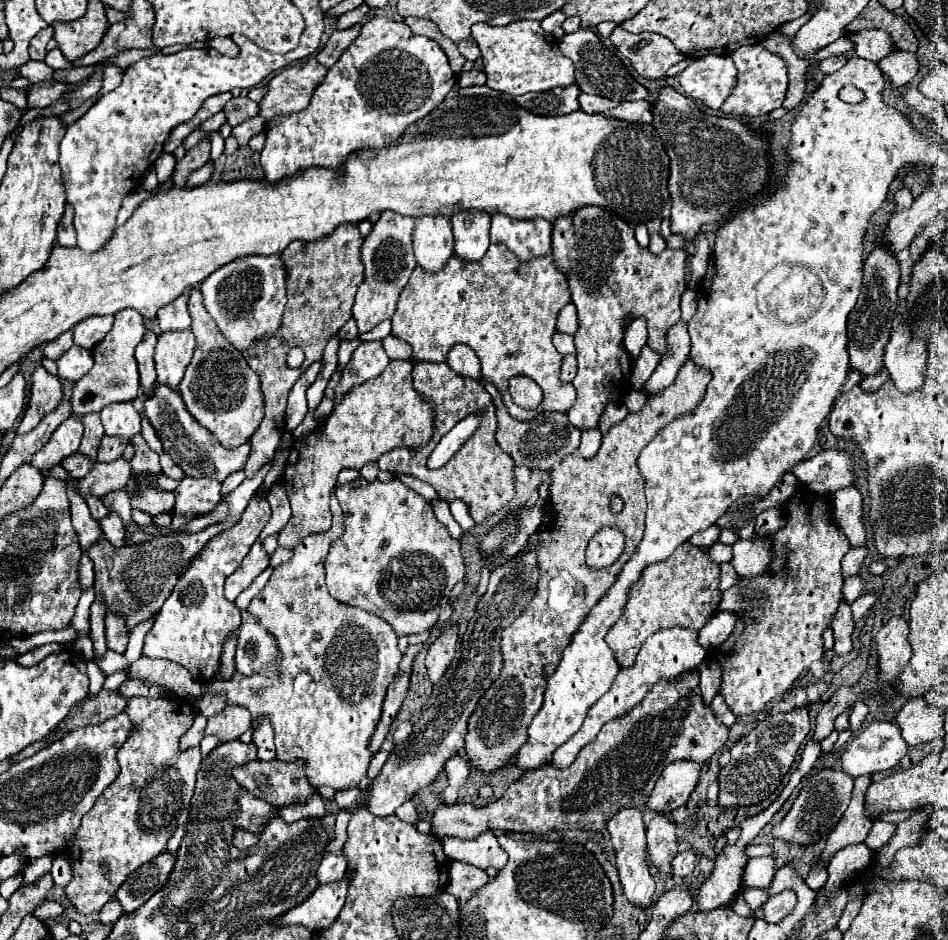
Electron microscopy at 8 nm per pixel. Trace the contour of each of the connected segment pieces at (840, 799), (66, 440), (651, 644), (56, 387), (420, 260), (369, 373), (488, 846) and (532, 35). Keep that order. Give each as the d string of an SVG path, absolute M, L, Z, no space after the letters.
M822 769L820 773L812 775L810 779L804 781L804 787L800 789L798 799L794 801L794 805L786 813L786 817L780 823L772 825L772 835L776 839L782 839L782 841L788 841L794 845L804 845L804 847L820 843L822 839L828 837L828 833L834 829L834 825L846 811L846 807L850 803L852 787L854 787L854 779L838 769L836 771Z
M72 415L70 419L66 419L50 437L50 441L32 455L32 463L36 469L46 471L52 469L56 465L62 463L62 459L66 459L68 455L76 453L80 447L80 439L82 439L82 423L78 415Z
M668 627L668 629L660 629L654 635L650 635L646 639L646 643L642 643L642 649L640 649L640 653L636 657L634 667L620 669L620 673L614 679L610 691L606 695L602 695L602 699L598 699L598 703L594 703L590 707L580 731L576 735L572 735L562 747L558 747L554 751L552 765L568 767L574 761L574 755L580 751L580 747L590 743L598 735L598 731L602 729L604 723L608 723L610 719L626 715L632 707L636 707L642 701L642 697L658 681L676 677L676 675L680 675L684 671L690 671L690 669L696 669L704 659L706 659L706 649L698 643L698 631L696 629L690 629L690 627Z
M38 367L32 373L32 391L30 391L28 409L16 429L16 435L32 431L42 421L42 417L54 411L62 401L64 401L62 381L56 375L50 375L44 367Z
M448 217L418 219L414 227L414 255L416 263L428 271L438 273L454 255L454 239Z
M366 341L360 343L358 349L352 353L352 359L348 361L348 365L342 371L342 381L336 389L336 403L338 399L342 399L342 395L346 391L350 391L350 387L364 383L372 377L376 377L378 373L382 373L388 367L388 355L384 353L382 341Z
M486 831L486 833L482 833L482 835L478 835L476 839L470 839L470 841L448 838L442 845L448 859L464 861L464 863L480 867L484 871L486 869L500 871L508 861L506 851L498 845L496 835L492 831Z
M514 21L504 27L492 27L476 23L472 27L472 39L478 43L484 61L484 73L488 87L504 91L508 95L522 95L528 91L550 91L554 87L568 87L574 83L574 67L558 51L558 41L546 39L540 21Z

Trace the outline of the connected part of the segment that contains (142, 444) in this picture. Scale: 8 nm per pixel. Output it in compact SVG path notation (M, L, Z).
M138 433L138 435L130 437L130 443L134 447L134 456L131 460L132 472L135 475L158 473L160 471L158 455L148 447L148 443L144 441L144 437Z

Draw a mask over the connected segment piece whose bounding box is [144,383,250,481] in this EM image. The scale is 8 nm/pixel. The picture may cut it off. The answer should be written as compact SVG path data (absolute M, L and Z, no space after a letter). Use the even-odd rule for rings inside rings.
M156 383L154 391L144 399L144 415L156 429L156 435L162 441L164 451L174 459L178 467L182 467L186 475L214 475L214 479L224 481L232 471L242 469L246 463L250 444L244 443L232 451L224 449L218 443L218 439L210 435L210 431L206 431L196 423L196 419L186 411L186 405L180 399L180 393L174 391L172 387Z

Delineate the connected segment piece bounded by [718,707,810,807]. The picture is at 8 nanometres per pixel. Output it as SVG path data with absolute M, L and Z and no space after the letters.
M796 707L788 713L768 715L764 721L760 721L752 733L744 735L730 749L732 755L730 763L722 767L718 777L720 779L718 803L722 807L740 807L770 797L778 789L782 777L788 773L792 761L796 759L800 743L808 737L808 733L810 733L808 707Z

